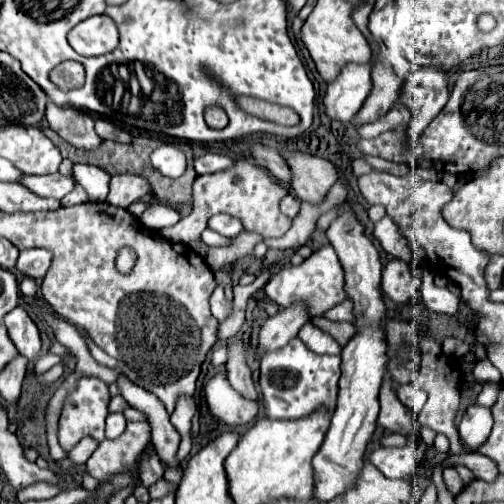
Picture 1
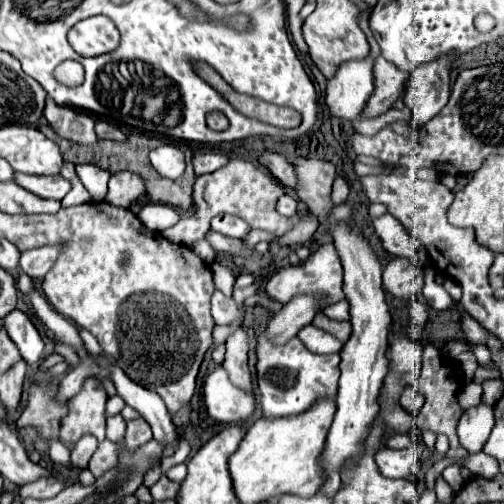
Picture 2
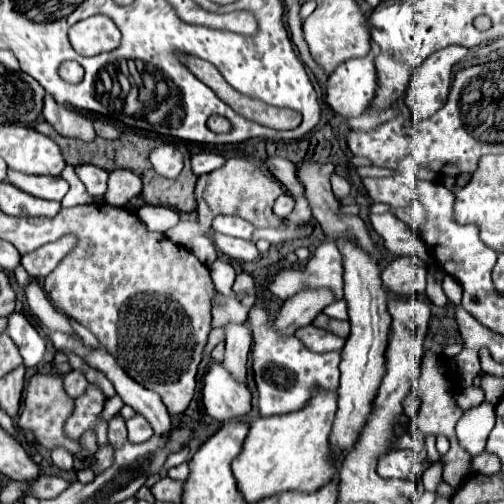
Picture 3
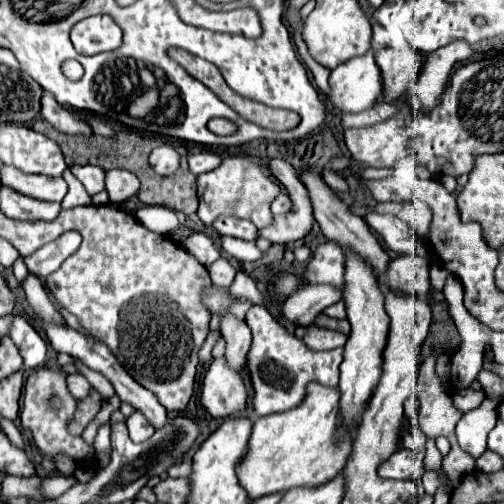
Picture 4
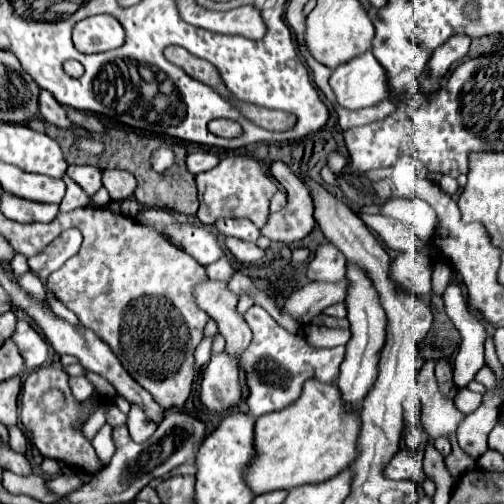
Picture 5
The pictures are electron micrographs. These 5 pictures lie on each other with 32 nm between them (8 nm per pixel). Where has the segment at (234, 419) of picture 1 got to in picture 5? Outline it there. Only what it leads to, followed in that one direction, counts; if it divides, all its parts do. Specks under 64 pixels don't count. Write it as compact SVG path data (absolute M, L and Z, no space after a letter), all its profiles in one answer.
M226 352L212 354L202 376L200 400L214 414L226 414L232 408L238 408L244 400L238 368Z

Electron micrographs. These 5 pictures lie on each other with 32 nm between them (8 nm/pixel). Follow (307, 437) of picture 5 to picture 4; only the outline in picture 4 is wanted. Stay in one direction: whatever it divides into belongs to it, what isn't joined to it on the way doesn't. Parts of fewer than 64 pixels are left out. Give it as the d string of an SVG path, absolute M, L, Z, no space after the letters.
M312 384L312 388L308 388L308 400L304 400L300 408L276 416L262 416L254 422L246 454L236 464L240 486L250 500L274 492L286 492L290 488L316 488L342 472L352 442L336 440L338 398L338 390Z

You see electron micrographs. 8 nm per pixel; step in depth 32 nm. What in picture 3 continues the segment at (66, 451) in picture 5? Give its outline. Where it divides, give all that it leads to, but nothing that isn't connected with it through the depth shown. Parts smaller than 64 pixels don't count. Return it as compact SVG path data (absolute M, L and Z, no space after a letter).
M36 374L32 376L30 384L28 384L28 392L26 392L26 406L18 418L18 426L28 426L38 442L52 450L54 446L64 446L68 452L78 452L80 446L78 442L70 440L64 436L64 420L72 414L72 398L68 398L64 394L64 388L62 388L62 378L56 376L56 374Z

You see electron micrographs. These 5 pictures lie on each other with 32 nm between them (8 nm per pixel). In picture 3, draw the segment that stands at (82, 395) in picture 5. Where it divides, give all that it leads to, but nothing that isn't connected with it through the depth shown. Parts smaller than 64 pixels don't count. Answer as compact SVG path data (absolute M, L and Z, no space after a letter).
M72 370L64 376L64 392L72 398L80 396L84 390L86 390L86 376L82 370Z

